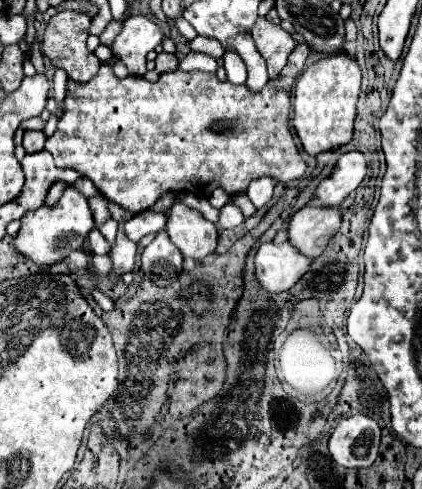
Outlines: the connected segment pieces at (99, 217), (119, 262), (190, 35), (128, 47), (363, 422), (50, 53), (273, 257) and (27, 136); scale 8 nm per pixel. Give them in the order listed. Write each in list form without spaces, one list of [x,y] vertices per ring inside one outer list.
[[[98,194],[88,200],[92,216],[96,226],[102,226],[110,220],[110,212],[108,212],[108,199],[102,194]]]
[[[124,224],[118,228],[118,236],[112,248],[112,268],[116,274],[134,270],[134,256],[136,256],[136,244],[124,234]]]
[[[178,16],[175,20],[178,31],[189,41],[193,40],[197,36],[197,32],[194,28],[185,20],[183,16]]]
[[[130,16],[112,44],[112,54],[124,62],[132,76],[146,74],[146,54],[162,42],[162,30],[146,16]]]
[[[354,414],[336,426],[328,440],[330,456],[344,468],[366,468],[374,464],[380,444],[380,426],[376,420]]]
[[[62,10],[56,16],[52,16],[42,38],[42,52],[52,60],[56,68],[64,68],[68,72],[68,78],[76,82],[88,82],[98,74],[98,68],[100,68],[100,60],[86,48],[90,24],[92,20],[88,14],[76,12],[76,10]]]
[[[268,242],[256,252],[254,276],[264,292],[286,292],[310,270],[310,264],[312,260],[302,256],[290,242]]]
[[[26,130],[26,132],[24,132],[24,142],[22,142],[22,146],[24,146],[26,154],[44,150],[44,142],[46,142],[44,130]]]

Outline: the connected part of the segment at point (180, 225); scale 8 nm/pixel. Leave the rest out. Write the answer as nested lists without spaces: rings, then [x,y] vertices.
[[[176,202],[170,208],[166,232],[182,256],[192,256],[194,260],[212,254],[218,244],[216,224],[182,202]]]

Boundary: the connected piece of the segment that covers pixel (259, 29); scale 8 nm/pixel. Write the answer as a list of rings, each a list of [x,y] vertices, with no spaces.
[[[258,18],[252,28],[252,38],[256,42],[256,48],[266,58],[268,74],[270,78],[276,78],[280,70],[286,66],[286,60],[290,52],[294,50],[296,42],[288,32],[284,32],[280,26],[268,22],[266,18]]]

